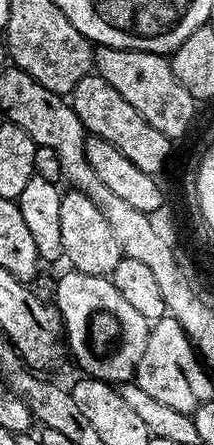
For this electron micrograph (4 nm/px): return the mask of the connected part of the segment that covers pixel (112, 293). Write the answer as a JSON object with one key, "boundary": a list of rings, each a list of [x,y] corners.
{"boundary":[[[74,268],[68,269],[68,274],[63,274],[59,278],[59,283],[55,286],[55,294],[59,297],[57,314],[65,327],[65,342],[71,345],[71,354],[75,357],[77,365],[83,369],[84,375],[92,378],[100,378],[103,382],[112,384],[127,384],[131,378],[140,373],[145,356],[145,348],[149,344],[149,332],[151,326],[147,318],[141,316],[121,297],[121,292],[112,284],[110,277],[102,278],[86,274]]]}

